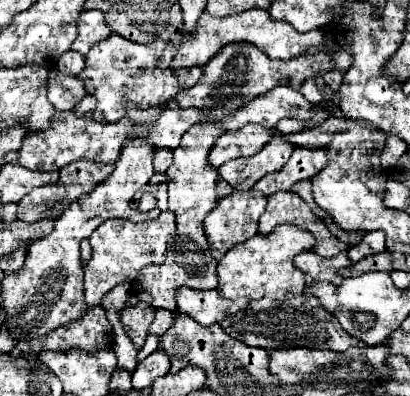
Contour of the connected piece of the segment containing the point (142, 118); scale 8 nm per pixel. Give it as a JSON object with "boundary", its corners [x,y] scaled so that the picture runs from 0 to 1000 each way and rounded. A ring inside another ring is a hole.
{"boundary":[[[317,255],[307,260],[307,295],[312,295],[327,316],[376,311],[380,295],[390,295],[395,280],[400,280],[400,265],[371,265],[366,275],[337,275],[337,265],[317,265]]]}

